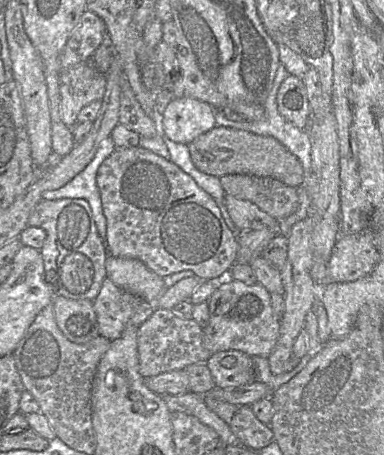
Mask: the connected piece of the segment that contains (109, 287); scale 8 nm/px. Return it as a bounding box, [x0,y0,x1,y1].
[93,277,156,341]

